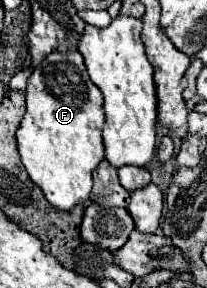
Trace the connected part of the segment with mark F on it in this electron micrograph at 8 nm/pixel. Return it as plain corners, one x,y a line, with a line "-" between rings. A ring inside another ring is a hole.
52,52
28,78
26,114
16,132
22,166
58,210
88,204
92,172
104,160
102,92
90,80
80,52

